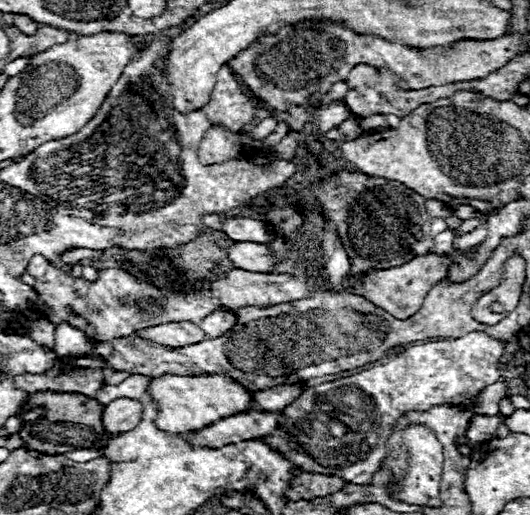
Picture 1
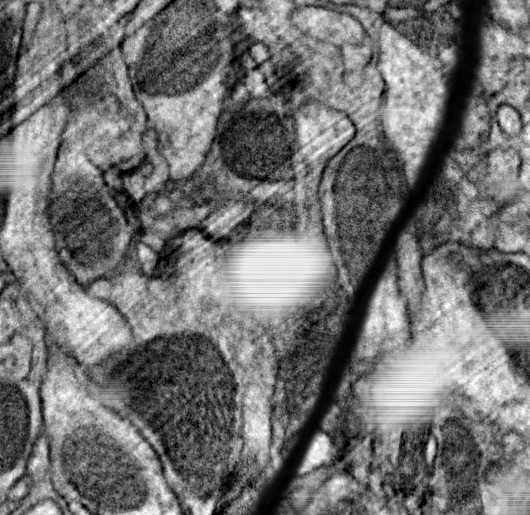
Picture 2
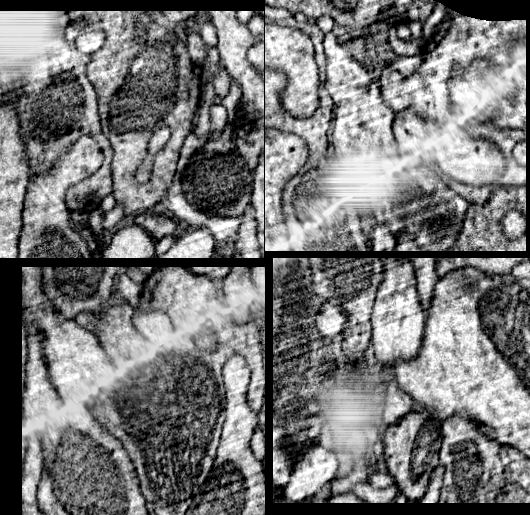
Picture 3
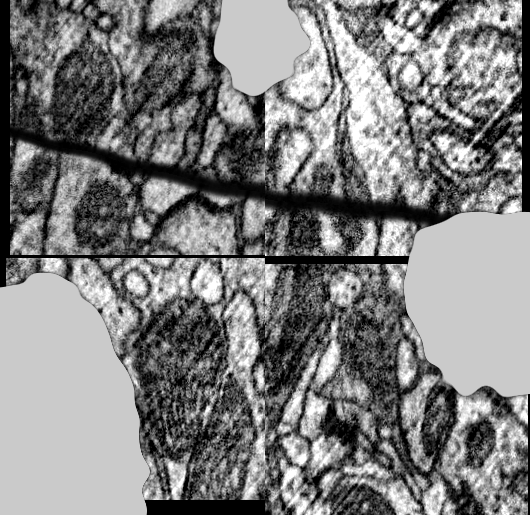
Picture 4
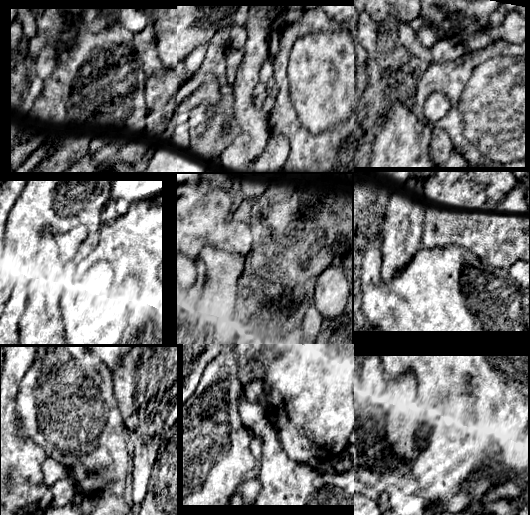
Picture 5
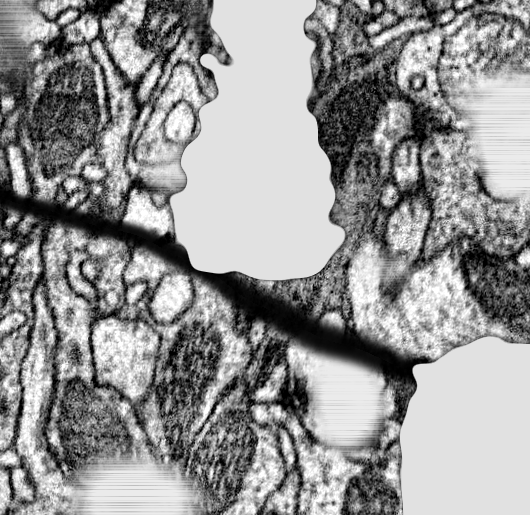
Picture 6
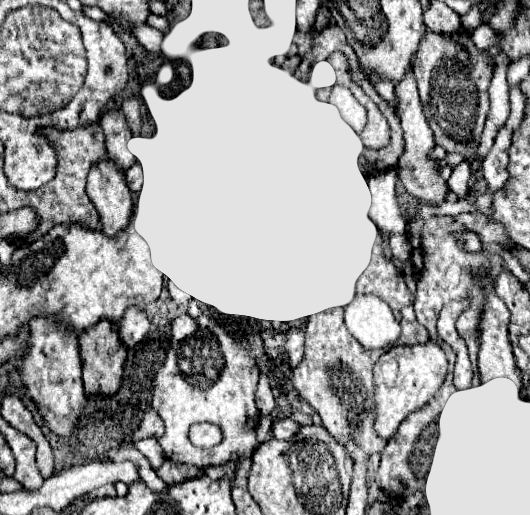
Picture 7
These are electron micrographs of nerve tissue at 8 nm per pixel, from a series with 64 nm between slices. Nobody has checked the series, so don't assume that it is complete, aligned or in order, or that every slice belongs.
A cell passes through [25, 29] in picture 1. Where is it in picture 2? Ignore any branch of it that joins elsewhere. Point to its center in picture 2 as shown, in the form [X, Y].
[22, 488]

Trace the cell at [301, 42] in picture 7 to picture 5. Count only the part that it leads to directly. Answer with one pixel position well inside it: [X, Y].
[234, 59]

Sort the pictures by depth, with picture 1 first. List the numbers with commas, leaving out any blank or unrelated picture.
1, 2, 3, 4, 5, 6, 7

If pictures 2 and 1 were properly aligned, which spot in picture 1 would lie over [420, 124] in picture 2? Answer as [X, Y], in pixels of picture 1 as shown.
[416, 374]

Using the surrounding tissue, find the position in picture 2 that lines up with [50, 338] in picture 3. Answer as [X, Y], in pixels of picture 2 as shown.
[67, 308]

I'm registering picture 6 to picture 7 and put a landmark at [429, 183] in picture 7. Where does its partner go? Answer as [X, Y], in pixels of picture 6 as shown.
[90, 205]

